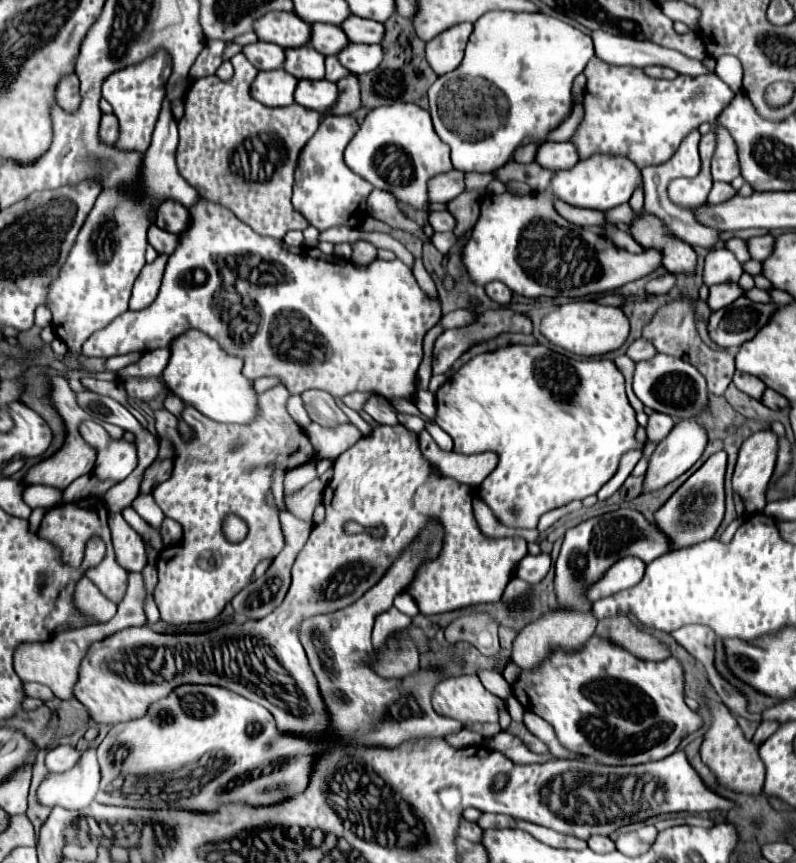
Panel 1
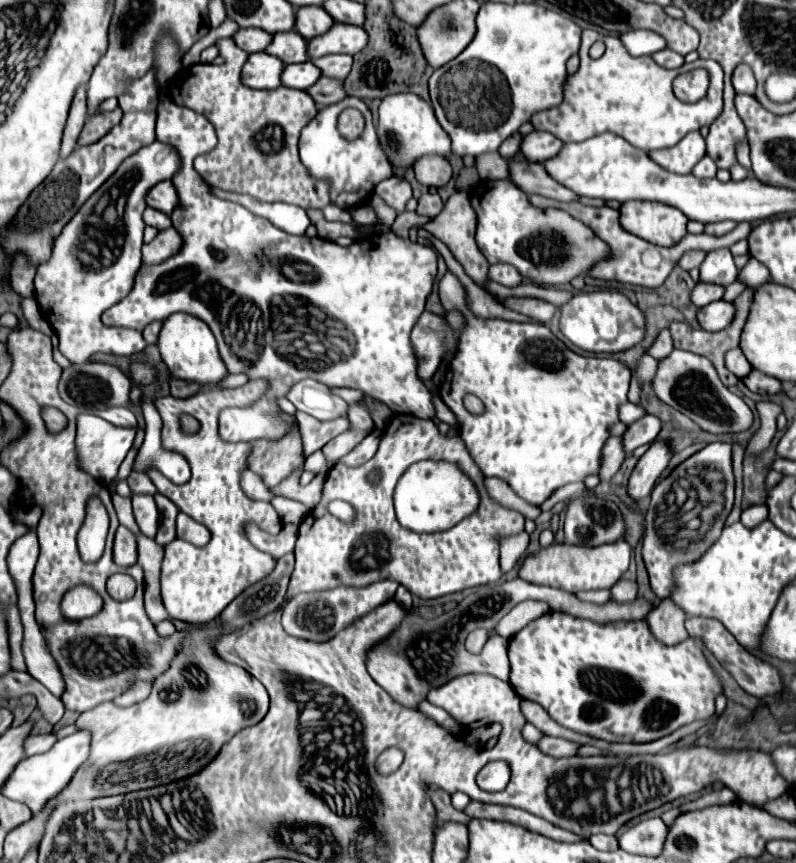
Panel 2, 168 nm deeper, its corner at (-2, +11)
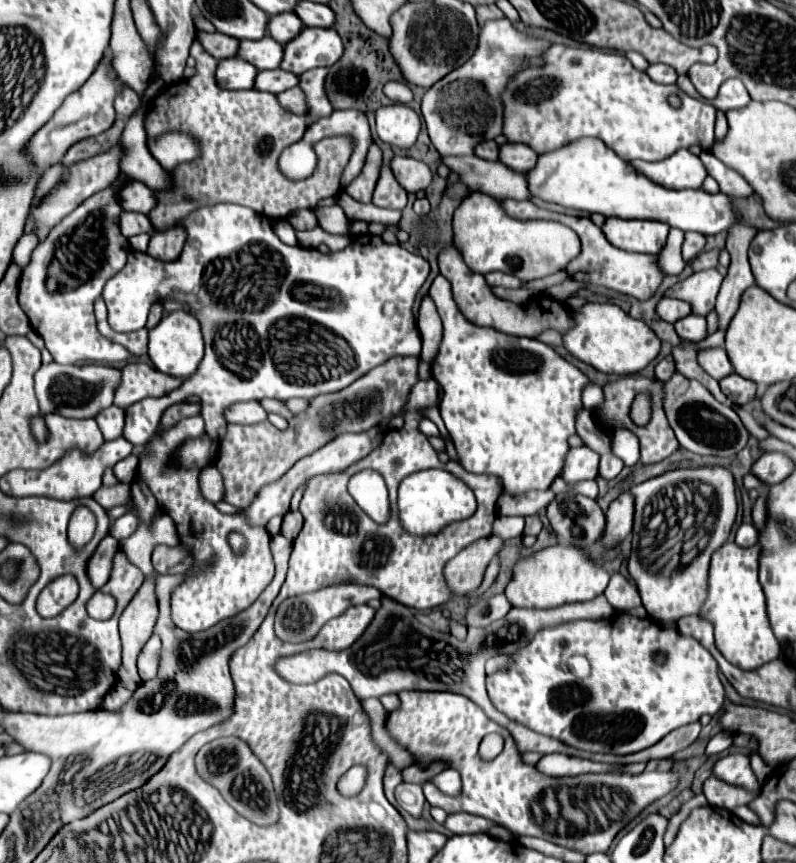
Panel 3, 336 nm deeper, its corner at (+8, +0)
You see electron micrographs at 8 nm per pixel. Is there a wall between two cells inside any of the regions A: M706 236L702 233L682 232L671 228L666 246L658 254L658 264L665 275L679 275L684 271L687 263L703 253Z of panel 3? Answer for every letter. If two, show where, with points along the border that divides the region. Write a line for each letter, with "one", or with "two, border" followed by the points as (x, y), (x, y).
A: two, border (685, 232), (681, 245), (681, 256), (687, 262)

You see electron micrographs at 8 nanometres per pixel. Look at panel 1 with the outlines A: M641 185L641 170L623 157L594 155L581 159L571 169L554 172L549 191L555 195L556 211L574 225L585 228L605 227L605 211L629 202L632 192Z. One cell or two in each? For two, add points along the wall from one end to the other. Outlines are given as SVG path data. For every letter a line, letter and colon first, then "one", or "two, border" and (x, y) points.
A: two, border (555, 198), (564, 200), (570, 205), (593, 208), (603, 212)

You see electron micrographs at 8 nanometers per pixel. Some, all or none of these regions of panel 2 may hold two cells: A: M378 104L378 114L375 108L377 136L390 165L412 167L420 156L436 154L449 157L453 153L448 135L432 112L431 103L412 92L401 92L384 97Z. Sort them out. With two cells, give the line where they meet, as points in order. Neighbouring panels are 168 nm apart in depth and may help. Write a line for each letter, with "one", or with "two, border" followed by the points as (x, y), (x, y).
A: one

